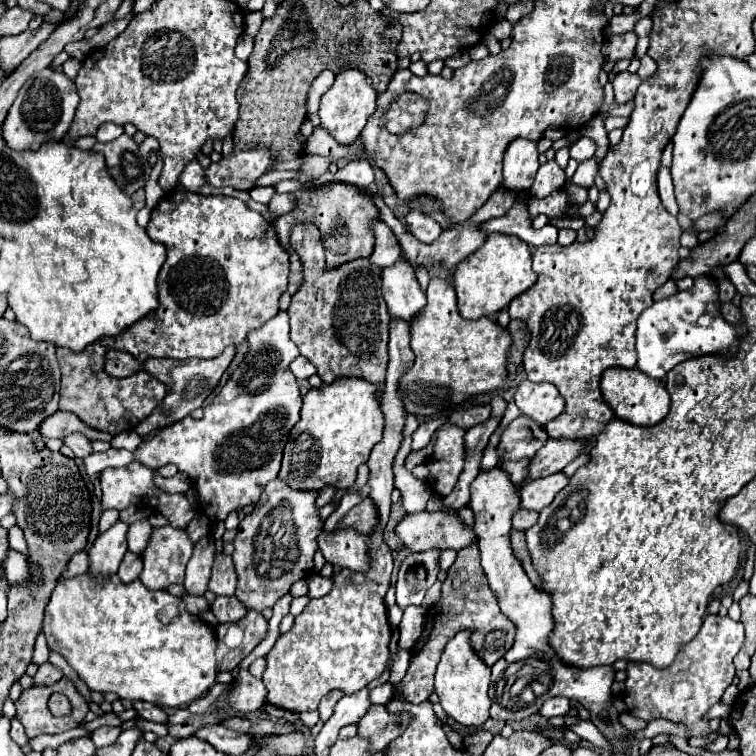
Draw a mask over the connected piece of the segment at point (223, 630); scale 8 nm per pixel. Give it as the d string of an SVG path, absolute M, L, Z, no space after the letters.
M247 611L239 623L215 627L217 671L233 671L265 637L267 621L261 613Z

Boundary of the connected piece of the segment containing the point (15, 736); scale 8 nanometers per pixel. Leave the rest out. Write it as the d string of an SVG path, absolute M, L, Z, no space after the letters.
M13 719L13 721L11 721L11 739L13 739L19 747L23 747L23 745L27 745L27 743L29 743L29 737L25 735L25 731L23 731L23 727L19 725L19 721L17 721L17 719Z

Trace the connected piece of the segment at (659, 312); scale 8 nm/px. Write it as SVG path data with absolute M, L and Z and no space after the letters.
M701 275L695 279L691 289L655 301L649 309L645 309L637 319L637 369L661 381L675 365L687 359L713 353L733 357L739 351L741 337L719 311L709 311L715 305L707 303L719 303L719 287L713 277Z

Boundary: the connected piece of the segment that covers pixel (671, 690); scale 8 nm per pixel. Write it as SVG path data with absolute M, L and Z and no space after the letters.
M705 615L697 637L677 653L673 665L667 669L653 669L647 663L629 663L623 695L627 713L643 721L669 719L673 723L683 723L693 737L711 735L705 715L721 699L727 685L731 685L735 677L733 657L741 649L743 639L741 623L729 617Z

